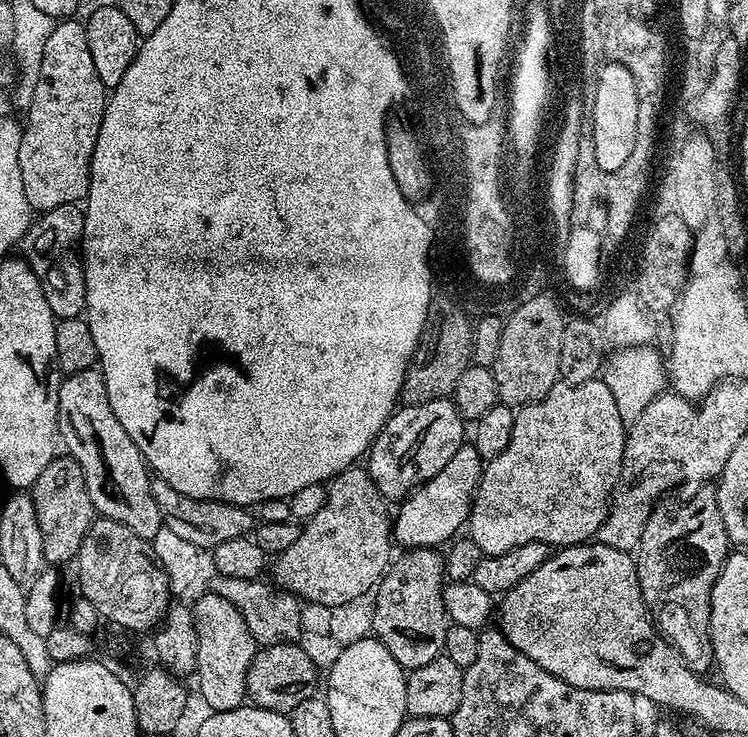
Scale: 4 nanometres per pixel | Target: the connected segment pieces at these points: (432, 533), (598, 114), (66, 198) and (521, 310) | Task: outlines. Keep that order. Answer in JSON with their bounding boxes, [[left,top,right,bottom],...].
[[394,442,485,550],[590,62,638,173],[18,18,106,214],[492,294,566,406]]

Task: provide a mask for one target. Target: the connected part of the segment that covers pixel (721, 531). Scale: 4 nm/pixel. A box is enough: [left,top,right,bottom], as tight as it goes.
[634,486,730,674]

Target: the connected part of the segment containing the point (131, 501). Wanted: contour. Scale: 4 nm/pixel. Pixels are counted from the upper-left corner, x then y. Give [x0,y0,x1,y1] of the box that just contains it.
[59,369,163,541]

